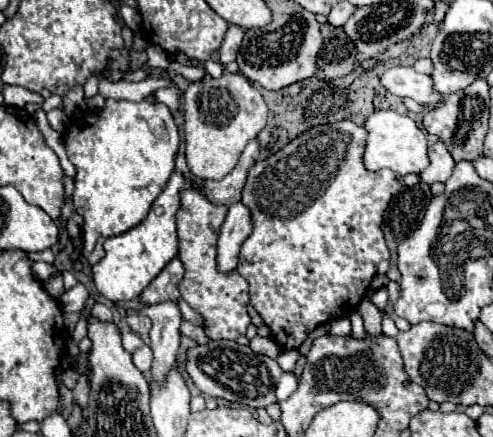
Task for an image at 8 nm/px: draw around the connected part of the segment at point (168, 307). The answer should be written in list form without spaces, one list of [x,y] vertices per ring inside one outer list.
[[[165,301],[159,305],[143,307],[139,313],[151,317],[151,349],[155,353],[153,365],[151,365],[151,383],[165,383],[165,377],[175,365],[175,355],[179,349],[179,325],[183,321],[179,307],[173,301]]]

